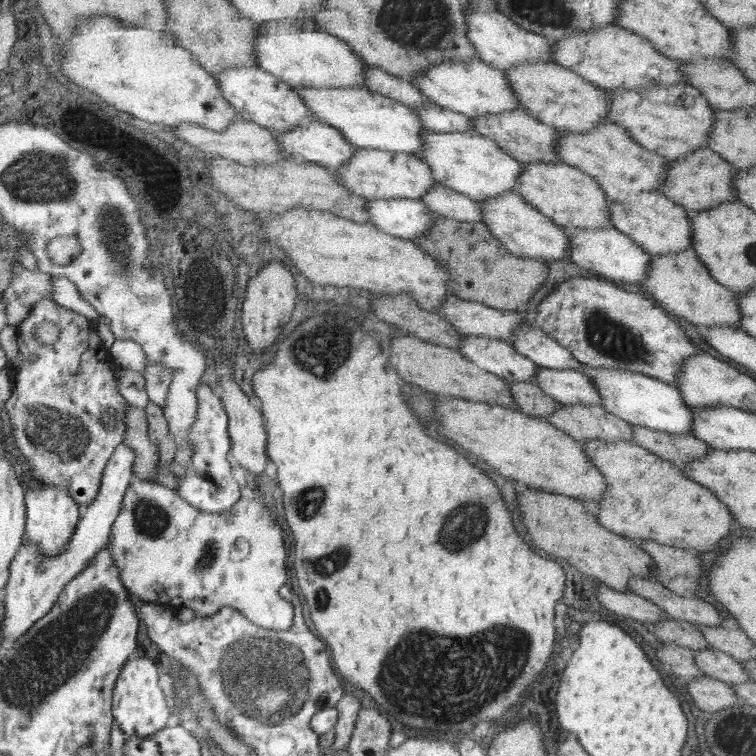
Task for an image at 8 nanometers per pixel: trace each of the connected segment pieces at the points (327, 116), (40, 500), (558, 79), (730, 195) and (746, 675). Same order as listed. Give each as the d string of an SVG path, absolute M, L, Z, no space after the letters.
M369 87L353 88L304 88L295 90L305 99L305 106L315 118L334 126L348 138L351 144L363 149L389 150L419 155L426 142L422 133L426 132L420 114L414 107L407 106L394 98L374 93Z
M41 484L37 490L26 493L28 510L26 540L33 543L46 557L56 557L68 548L72 534L83 513L83 507L73 495L63 487L45 486Z
M526 62L505 70L505 76L523 108L534 117L560 131L586 132L609 121L612 98L606 89L588 82L573 71L555 62Z
M701 147L683 158L669 159L666 167L659 192L688 212L705 210L722 202L737 202L735 182L738 170L710 148Z
M713 648L694 651L694 661L705 676L730 685L755 678L754 674L746 671L739 661Z

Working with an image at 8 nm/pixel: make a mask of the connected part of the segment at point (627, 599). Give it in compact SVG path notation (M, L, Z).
M600 584L595 586L597 600L601 600L607 610L613 610L617 614L623 614L629 618L635 618L642 623L654 624L658 620L664 620L668 614L655 606L647 597L635 592L623 592L611 588L609 585Z

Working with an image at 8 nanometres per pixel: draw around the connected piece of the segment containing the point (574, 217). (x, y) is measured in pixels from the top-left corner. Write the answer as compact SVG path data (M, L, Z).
M529 162L525 163L524 171L519 177L519 191L533 206L536 206L545 216L550 216L553 222L562 227L574 228L601 228L602 226L613 226L610 209L611 198L607 196L604 188L590 174L583 172L577 167L564 163Z

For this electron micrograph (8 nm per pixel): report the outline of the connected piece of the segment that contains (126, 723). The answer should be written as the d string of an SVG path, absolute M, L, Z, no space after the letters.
M133 654L124 664L114 690L113 712L127 737L151 737L174 722L165 692L159 686L159 670L153 660Z

